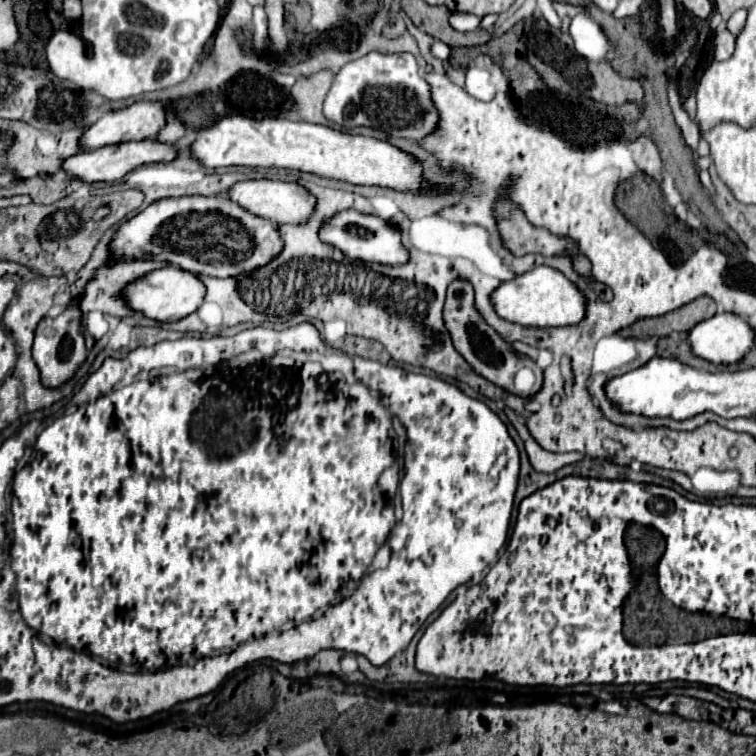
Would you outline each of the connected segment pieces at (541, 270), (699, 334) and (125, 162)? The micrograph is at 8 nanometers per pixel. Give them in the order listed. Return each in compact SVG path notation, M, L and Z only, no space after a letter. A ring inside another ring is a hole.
M547 265L533 267L511 281L503 281L495 293L491 293L491 303L501 319L523 325L523 327L557 327L575 325L585 315L585 299L581 291L557 269Z
M721 313L687 331L691 351L709 363L737 363L753 347L753 327L735 313Z
M143 139L143 141L127 141L127 143L119 143L119 145L107 145L107 147L99 147L93 151L79 151L77 155L65 159L61 163L61 169L67 175L71 175L79 181L85 181L85 183L113 183L141 165L155 163L155 161L173 161L173 159L175 159L175 151L171 149L171 145L163 145L155 139Z

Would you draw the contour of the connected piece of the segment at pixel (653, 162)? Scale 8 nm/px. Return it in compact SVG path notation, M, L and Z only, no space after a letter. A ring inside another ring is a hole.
M639 137L637 141L629 143L629 149L633 151L639 169L643 173L647 173L649 177L653 177L661 185L661 181L663 181L663 161L659 157L655 143L649 137Z

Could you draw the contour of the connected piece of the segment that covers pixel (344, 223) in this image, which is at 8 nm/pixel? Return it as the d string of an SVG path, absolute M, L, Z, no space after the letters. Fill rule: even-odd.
M347 209L335 213L329 221L323 223L319 229L319 239L327 245L335 245L345 253L349 259L359 259L365 263L383 263L383 265L403 265L409 259L407 249L401 243L401 233L397 227L383 223L379 217L363 215L359 211Z

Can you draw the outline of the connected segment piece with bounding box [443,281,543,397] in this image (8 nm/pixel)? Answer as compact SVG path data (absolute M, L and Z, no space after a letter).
M453 281L447 289L447 301L445 301L445 327L451 333L453 345L455 349L465 357L465 361L475 369L475 373L479 373L481 377L485 377L487 381L499 385L501 389L509 389L509 393L517 393L513 387L513 377L519 369L527 367L535 373L535 385L531 389L531 393L521 393L521 397L529 397L533 393L537 393L543 385L543 371L525 355L517 355L511 345L507 341L503 341L499 337L499 333L495 329L491 329L485 319L479 315L479 311L473 307L473 287L467 281Z

